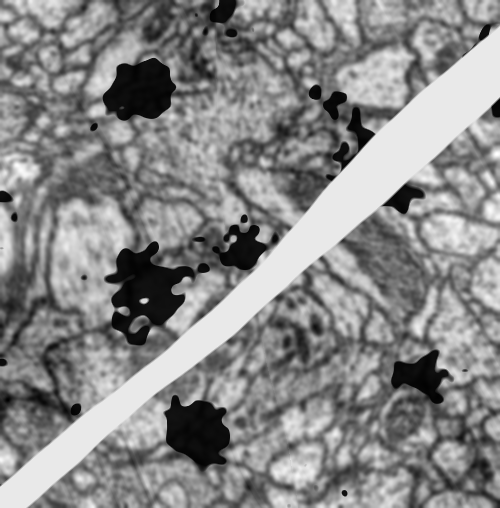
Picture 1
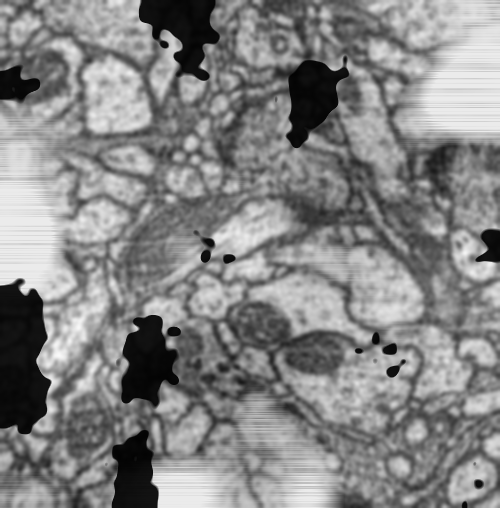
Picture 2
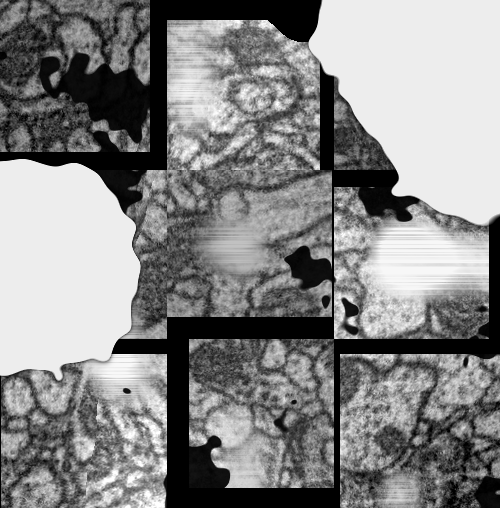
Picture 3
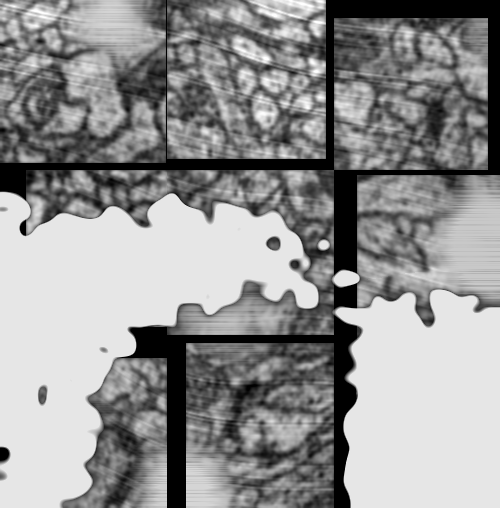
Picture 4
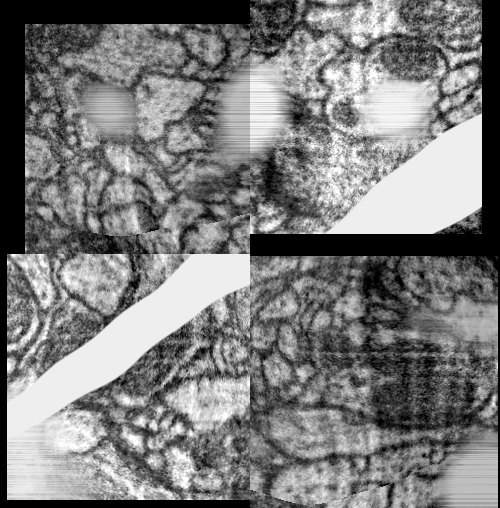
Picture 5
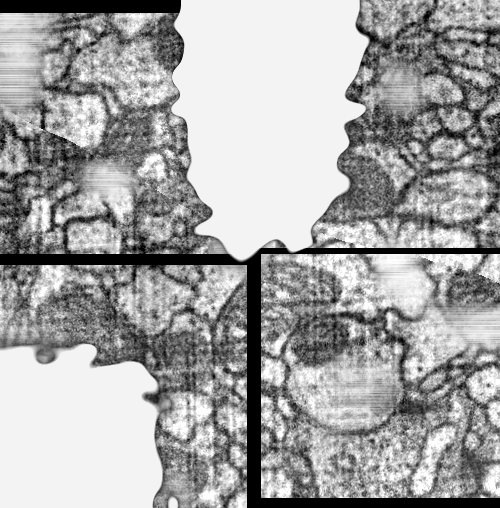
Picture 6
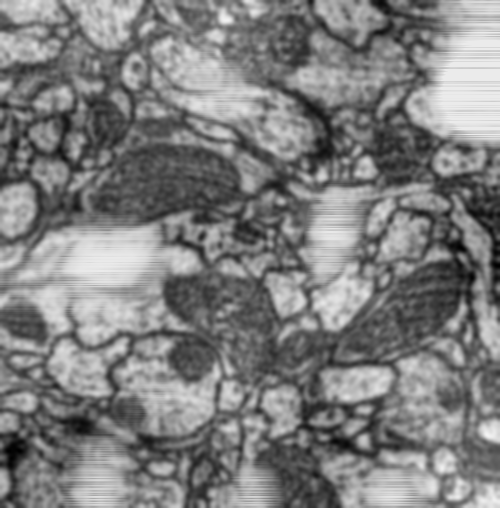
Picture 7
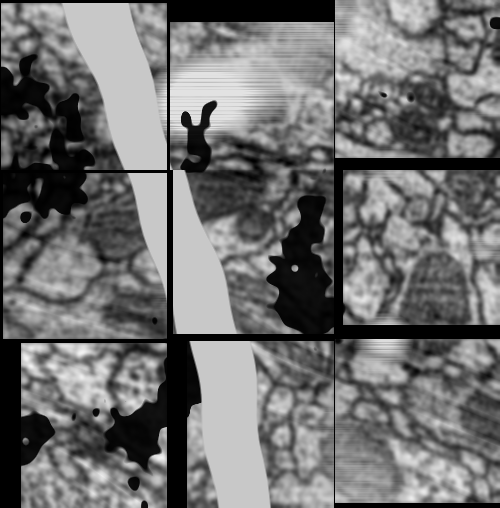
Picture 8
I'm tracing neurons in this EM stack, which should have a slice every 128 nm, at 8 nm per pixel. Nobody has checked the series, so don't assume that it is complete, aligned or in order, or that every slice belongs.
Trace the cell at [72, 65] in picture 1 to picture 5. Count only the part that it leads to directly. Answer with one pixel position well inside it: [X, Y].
[288, 343]

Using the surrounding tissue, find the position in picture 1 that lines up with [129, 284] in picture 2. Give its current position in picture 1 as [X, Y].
[406, 299]

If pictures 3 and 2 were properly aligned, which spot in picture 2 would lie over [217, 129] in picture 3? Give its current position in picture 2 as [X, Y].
[257, 73]

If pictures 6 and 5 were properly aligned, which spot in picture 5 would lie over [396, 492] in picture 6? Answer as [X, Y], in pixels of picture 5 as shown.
[336, 202]

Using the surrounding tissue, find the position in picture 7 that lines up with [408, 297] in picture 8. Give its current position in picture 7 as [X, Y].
[389, 302]

